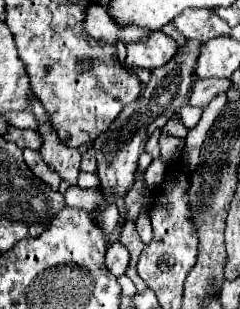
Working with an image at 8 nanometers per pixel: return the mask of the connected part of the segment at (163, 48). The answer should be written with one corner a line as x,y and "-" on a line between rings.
154,31
146,43
128,43
126,63
132,67
158,69
176,57
178,45
162,31

